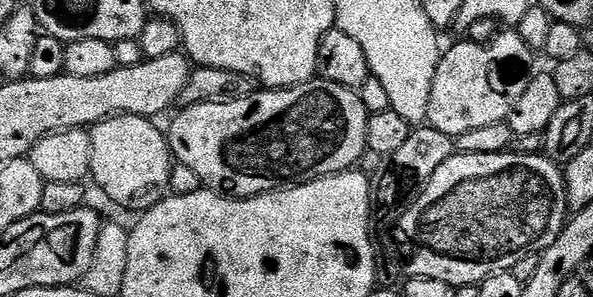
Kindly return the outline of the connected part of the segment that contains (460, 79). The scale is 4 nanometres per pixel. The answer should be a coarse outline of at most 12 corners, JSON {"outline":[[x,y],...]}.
{"outline":[[518,31],[439,58],[426,123],[507,119],[533,75]]}

